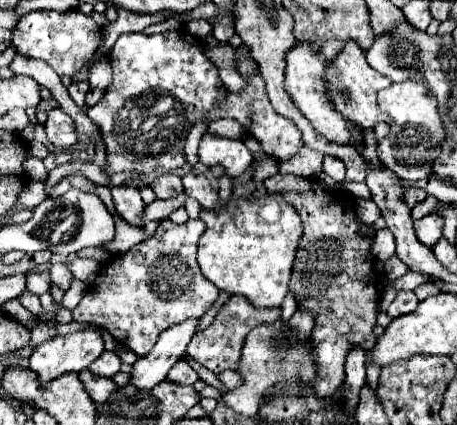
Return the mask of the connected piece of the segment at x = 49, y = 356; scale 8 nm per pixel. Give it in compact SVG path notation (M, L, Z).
M81 330L67 336L57 336L37 346L29 358L29 368L39 376L39 382L49 384L67 372L87 370L103 352L103 338L99 330Z

